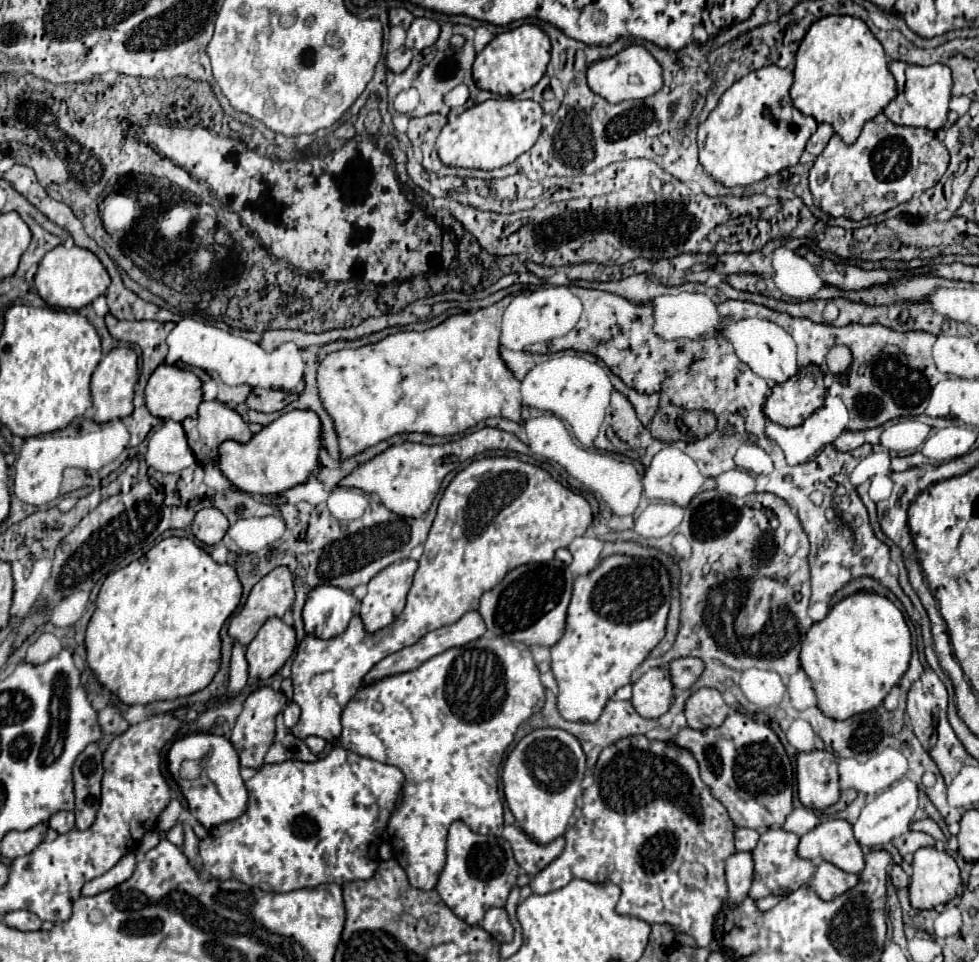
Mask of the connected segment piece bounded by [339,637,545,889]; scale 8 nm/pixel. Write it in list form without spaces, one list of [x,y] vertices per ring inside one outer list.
[[[481,637],[463,647],[447,649],[431,657],[419,669],[381,679],[357,691],[341,715],[343,733],[339,745],[361,757],[395,765],[407,777],[407,797],[387,825],[397,863],[407,871],[417,889],[433,889],[445,865],[445,837],[453,821],[463,821],[475,833],[495,833],[503,825],[499,799],[499,765],[515,731],[545,705],[545,687],[531,651],[505,643],[501,637]]]

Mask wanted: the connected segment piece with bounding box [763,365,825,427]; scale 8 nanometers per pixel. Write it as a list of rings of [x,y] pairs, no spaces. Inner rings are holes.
[[[807,365],[805,373],[811,373],[813,387],[809,393],[803,393],[799,389],[801,375],[795,375],[787,379],[785,383],[777,383],[765,403],[765,415],[783,427],[797,427],[801,425],[815,409],[823,405],[825,399],[825,385],[823,385],[823,373],[817,365]]]

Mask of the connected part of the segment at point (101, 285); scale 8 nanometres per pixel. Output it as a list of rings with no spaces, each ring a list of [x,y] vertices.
[[[57,245],[39,263],[39,269],[35,273],[35,287],[41,299],[51,307],[81,309],[83,305],[89,305],[95,297],[105,293],[105,289],[109,287],[109,275],[103,263],[89,249],[83,247],[67,249],[65,245]]]

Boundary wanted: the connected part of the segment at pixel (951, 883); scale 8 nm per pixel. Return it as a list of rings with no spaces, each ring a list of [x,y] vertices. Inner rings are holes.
[[[921,847],[915,851],[909,899],[915,909],[933,909],[951,901],[961,885],[961,873],[947,851]]]

